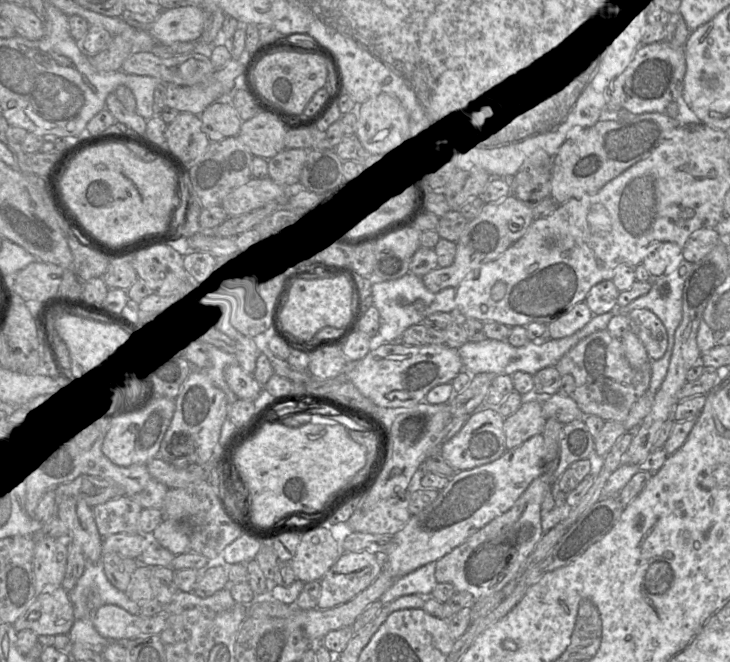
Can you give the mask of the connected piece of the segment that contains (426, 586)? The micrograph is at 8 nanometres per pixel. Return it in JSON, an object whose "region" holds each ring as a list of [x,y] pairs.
{"region":[[[431,562],[398,578],[379,600],[383,604],[389,604],[404,595],[431,596],[437,585],[435,571],[436,562]]]}

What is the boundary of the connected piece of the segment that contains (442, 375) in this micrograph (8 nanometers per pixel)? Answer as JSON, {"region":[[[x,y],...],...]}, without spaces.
{"region":[[[375,342],[367,355],[349,369],[349,380],[379,407],[411,408],[424,401],[435,386],[451,383],[462,369],[458,349],[447,345],[407,346],[401,342]]]}

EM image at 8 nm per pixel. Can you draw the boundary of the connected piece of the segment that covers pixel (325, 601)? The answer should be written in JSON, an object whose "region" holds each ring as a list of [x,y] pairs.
{"region":[[[342,553],[320,580],[317,609],[330,609],[350,601],[370,586],[382,571],[383,558],[376,553]]]}

